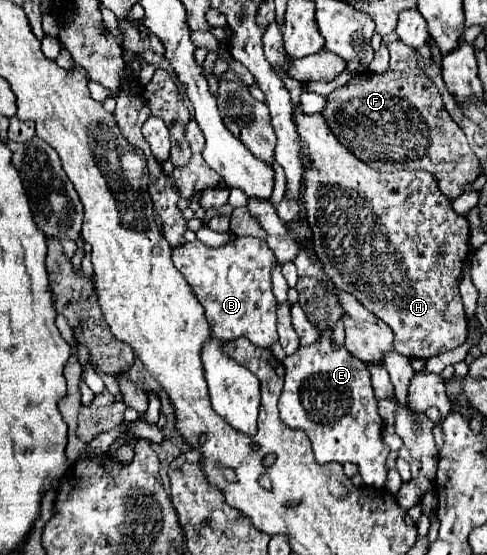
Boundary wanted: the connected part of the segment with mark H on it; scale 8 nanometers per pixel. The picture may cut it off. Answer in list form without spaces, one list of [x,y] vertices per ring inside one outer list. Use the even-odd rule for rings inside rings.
[[[297,107],[295,125],[297,125],[299,137],[305,141],[305,147],[307,147],[307,153],[311,157],[311,165],[313,165],[313,169],[309,169],[309,181],[305,185],[305,209],[307,209],[307,219],[309,219],[309,225],[313,231],[313,251],[315,251],[317,259],[323,263],[321,269],[325,273],[325,279],[329,279],[337,291],[345,291],[345,293],[353,295],[365,309],[369,309],[375,317],[379,317],[381,321],[385,321],[393,329],[395,351],[399,355],[405,355],[409,359],[413,359],[413,357],[429,359],[433,355],[439,355],[443,351],[451,351],[451,349],[463,345],[467,339],[467,333],[469,333],[469,323],[467,323],[467,315],[463,311],[463,303],[461,303],[457,285],[461,279],[463,261],[469,253],[469,241],[467,241],[469,239],[469,221],[467,221],[467,217],[459,217],[451,209],[449,199],[439,191],[437,179],[431,173],[427,173],[427,171],[377,173],[369,165],[365,165],[363,161],[353,157],[353,153],[349,153],[345,147],[341,147],[339,141],[333,137],[333,133],[329,133],[329,127],[325,125],[325,121],[321,121],[319,113],[317,115],[303,115],[301,107]]]

